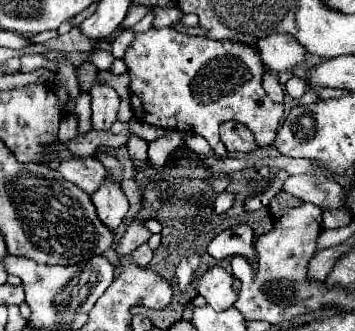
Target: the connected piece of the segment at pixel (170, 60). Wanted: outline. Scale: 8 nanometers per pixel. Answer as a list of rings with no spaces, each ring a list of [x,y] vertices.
[[[149,28],[147,32],[135,34],[133,42],[123,54],[123,62],[129,74],[129,92],[133,118],[145,124],[153,124],[165,130],[177,132],[195,132],[201,134],[217,156],[223,156],[227,150],[219,140],[219,126],[227,120],[243,122],[255,136],[259,146],[269,146],[275,138],[283,116],[283,104],[275,104],[263,90],[263,62],[255,48],[237,44],[237,42],[219,42],[207,36],[189,36],[173,28]]]

